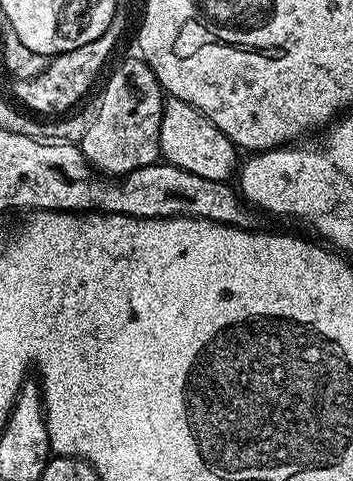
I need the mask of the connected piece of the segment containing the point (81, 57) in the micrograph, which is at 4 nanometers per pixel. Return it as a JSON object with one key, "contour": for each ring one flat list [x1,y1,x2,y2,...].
{"contour":[[84,42,79,48,56,55,50,61,49,68,41,75,37,75,33,79,23,79,16,83,18,98,16,98,16,101,26,111,37,116,61,116,72,111,82,101,80,98,92,88,93,81,97,77,99,77,98,79,102,77,101,69,104,68,105,61,114,57,115,52,109,46,112,46,116,51,119,42,97,42,97,46,89,46]]}

